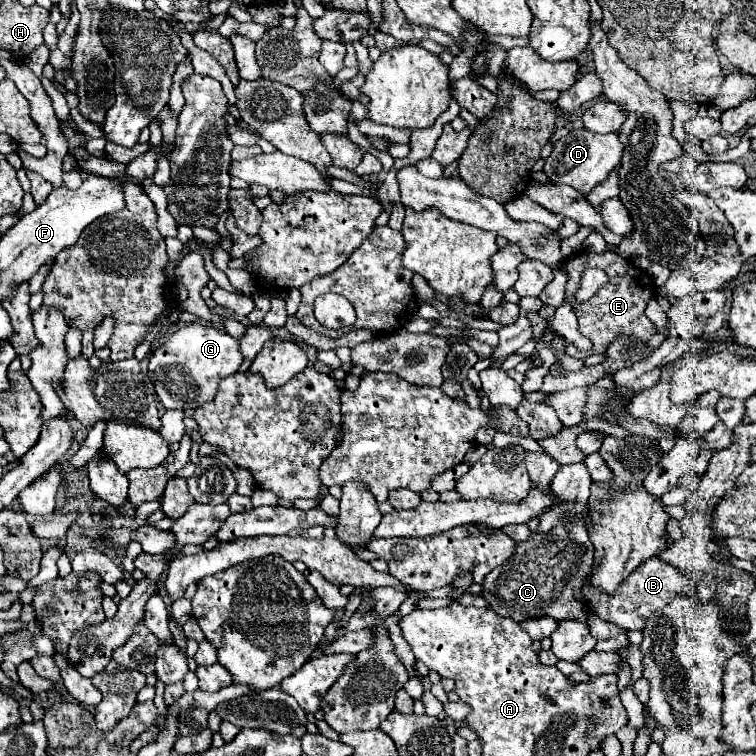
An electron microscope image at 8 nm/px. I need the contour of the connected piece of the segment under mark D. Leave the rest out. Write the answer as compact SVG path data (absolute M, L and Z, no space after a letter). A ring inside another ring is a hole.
M572 129L566 137L554 143L554 149L550 157L544 163L544 173L548 179L556 185L570 185L578 193L586 195L590 193L596 185L608 179L608 175L620 165L622 157L622 143L618 133L606 133L606 135L596 135L582 129Z

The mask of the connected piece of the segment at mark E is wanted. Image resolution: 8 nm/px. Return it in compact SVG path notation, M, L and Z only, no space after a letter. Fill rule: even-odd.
M578 251L570 257L564 259L562 267L560 267L566 275L566 297L564 301L572 305L576 317L578 317L578 331L582 335L586 335L588 339L592 339L592 349L590 351L580 351L580 359L586 359L588 355L594 353L604 353L604 349L614 343L618 339L618 335L626 335L630 341L642 341L646 343L654 333L656 327L654 323L644 315L646 303L656 295L656 287L654 281L650 279L650 275L640 269L638 265L634 265L628 259L622 259L620 255L612 253L612 251L604 251L604 253L590 253L590 251ZM586 267L598 267L608 275L608 283L590 299L584 303L576 301L576 291L578 291L578 283L582 277L582 271Z

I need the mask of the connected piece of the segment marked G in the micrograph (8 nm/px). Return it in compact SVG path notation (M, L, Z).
M188 323L170 333L166 343L152 353L148 375L166 409L192 409L210 403L218 391L220 379L234 375L240 369L242 359L238 341L226 331L212 325Z

